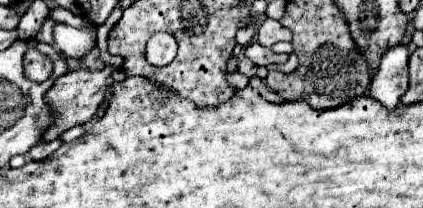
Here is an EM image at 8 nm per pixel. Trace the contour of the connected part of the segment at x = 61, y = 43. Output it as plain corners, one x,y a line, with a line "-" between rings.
56,24
54,46
60,54
80,60
96,48
96,26
86,24
84,28
70,28
66,24

